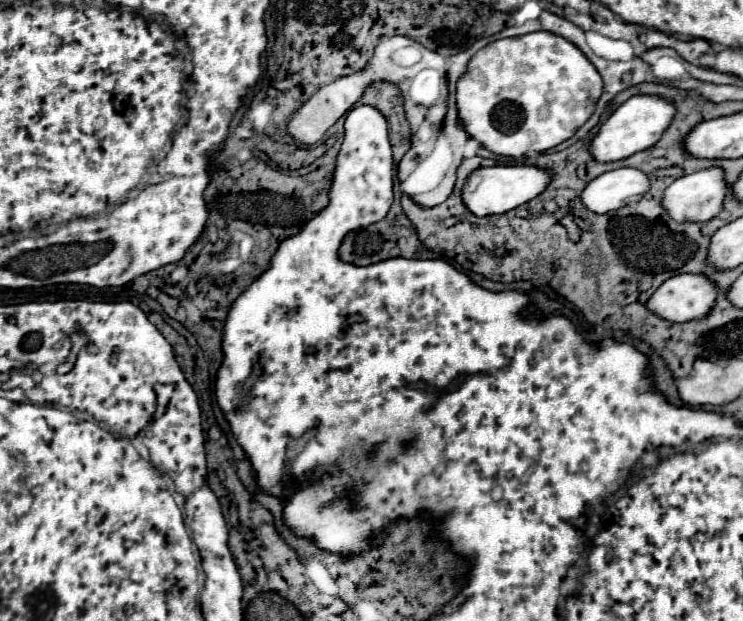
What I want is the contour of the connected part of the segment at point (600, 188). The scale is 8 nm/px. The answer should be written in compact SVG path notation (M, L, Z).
M621 167L593 179L581 199L595 213L607 213L639 201L649 191L649 177L633 167Z

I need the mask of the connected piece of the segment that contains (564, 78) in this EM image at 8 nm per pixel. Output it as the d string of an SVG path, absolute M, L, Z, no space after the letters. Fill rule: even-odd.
M537 31L537 33L527 33L527 35L521 35L521 37L509 37L509 39L499 39L499 41L493 41L489 43L487 47L483 47L471 61L469 61L469 67L467 67L467 73L457 81L457 107L459 107L459 119L465 127L465 131L477 139L483 147L487 147L489 151L493 151L495 155L505 155L505 157L523 157L525 153L529 151L547 151L547 149L553 149L557 147L559 143L567 141L569 137L575 135L575 131L593 115L595 111L595 105L599 101L603 93L603 81L601 81L601 75L597 73L597 69L593 67L593 63L571 43L567 41L565 37L561 35L555 35L555 33L549 33L549 31Z

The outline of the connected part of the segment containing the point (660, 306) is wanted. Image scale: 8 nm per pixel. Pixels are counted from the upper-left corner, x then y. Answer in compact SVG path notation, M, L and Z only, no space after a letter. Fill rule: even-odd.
M683 273L667 279L649 299L649 309L659 317L685 323L705 317L719 297L719 287L703 273Z

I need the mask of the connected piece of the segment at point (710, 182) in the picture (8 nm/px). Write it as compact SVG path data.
M707 167L675 179L665 191L663 207L675 221L709 221L717 217L719 211L723 209L725 195L727 195L725 171L721 167Z

